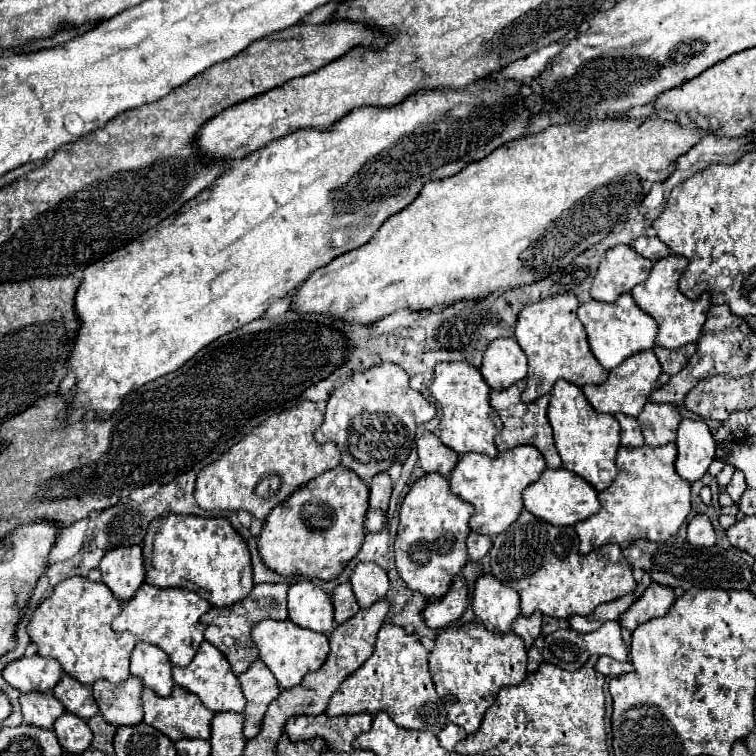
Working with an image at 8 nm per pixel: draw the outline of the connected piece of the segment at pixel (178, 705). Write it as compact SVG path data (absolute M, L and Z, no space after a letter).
M175 685L169 697L159 697L151 689L143 689L143 707L145 707L145 723L159 729L163 735L167 735L173 743L179 739L209 739L211 733L211 719L213 711L209 711L197 695L185 691L183 687Z

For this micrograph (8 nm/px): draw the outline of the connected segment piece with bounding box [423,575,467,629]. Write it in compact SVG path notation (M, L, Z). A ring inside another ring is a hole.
M459 575L459 577L455 577L449 593L443 599L439 599L435 603L429 603L425 607L423 619L425 619L427 627L443 629L449 623L457 621L463 615L465 607L467 607L467 583Z

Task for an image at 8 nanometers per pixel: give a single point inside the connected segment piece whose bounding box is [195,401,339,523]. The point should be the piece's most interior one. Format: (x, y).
(263, 469)

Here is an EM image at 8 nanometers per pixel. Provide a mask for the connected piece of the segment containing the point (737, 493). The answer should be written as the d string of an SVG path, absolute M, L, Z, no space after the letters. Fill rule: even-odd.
M735 471L735 475L733 475L731 483L727 485L727 493L729 493L729 497L737 503L737 501L739 501L739 497L743 495L743 491L745 491L745 489L747 489L747 485L745 485L745 477L743 477L743 473Z

